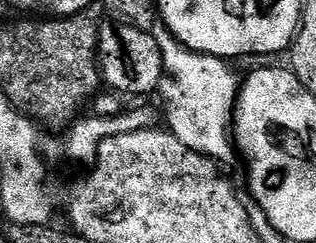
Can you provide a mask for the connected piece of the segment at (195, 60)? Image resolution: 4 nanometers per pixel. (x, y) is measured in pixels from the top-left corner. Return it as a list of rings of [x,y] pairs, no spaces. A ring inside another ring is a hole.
[[[161,20],[154,25],[152,33],[162,57],[163,76],[158,85],[157,93],[162,94],[162,102],[166,105],[167,123],[165,122],[165,125],[170,133],[176,136],[176,140],[180,140],[180,144],[188,144],[188,148],[192,148],[192,152],[200,152],[206,158],[211,158],[220,167],[225,178],[230,180],[234,191],[239,196],[245,195],[248,190],[248,174],[240,161],[240,154],[232,137],[234,104],[238,100],[240,78],[237,78],[226,67],[229,65],[223,59],[214,58],[211,54],[195,54],[193,50],[188,50],[179,44],[177,38],[170,33],[170,29]]]

